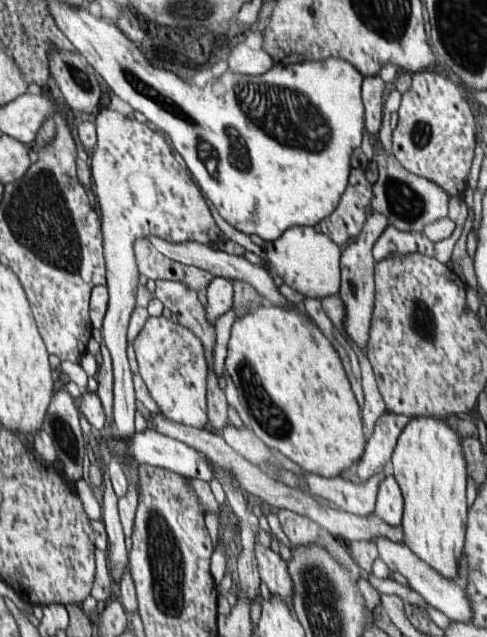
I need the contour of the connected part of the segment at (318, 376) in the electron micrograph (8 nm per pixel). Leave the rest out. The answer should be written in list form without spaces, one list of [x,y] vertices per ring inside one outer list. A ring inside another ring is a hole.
[[[260,302],[250,312],[242,314],[242,318],[234,320],[230,328],[224,370],[232,378],[242,410],[252,418],[248,420],[248,426],[266,448],[278,450],[306,470],[306,474],[338,478],[344,470],[356,466],[360,456],[364,456],[368,432],[342,368],[344,366],[330,340],[306,316],[300,316],[300,312]]]

